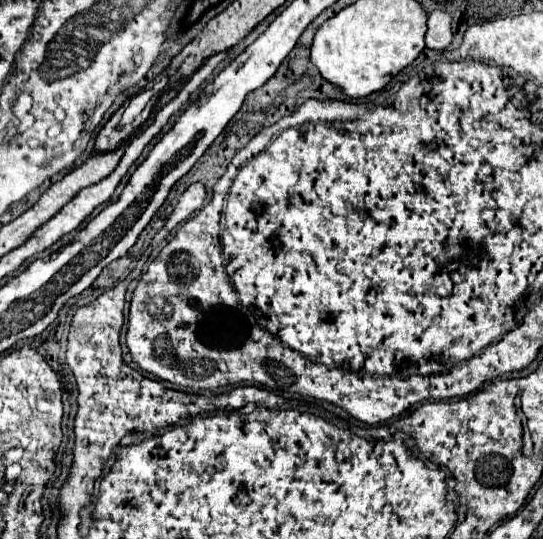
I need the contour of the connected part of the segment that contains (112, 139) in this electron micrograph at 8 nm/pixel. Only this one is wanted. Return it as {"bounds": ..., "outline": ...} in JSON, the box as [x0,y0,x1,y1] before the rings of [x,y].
{"bounds":[95,94,159,152],"outline":[[[155,94],[149,100],[149,104],[145,106],[145,110],[135,118],[135,122],[131,122],[131,124],[125,124],[123,128],[117,128],[119,126],[119,122],[121,122],[121,114],[125,112],[128,106],[128,100],[109,118],[109,122],[103,126],[103,130],[99,132],[99,136],[97,136],[97,142],[95,142],[95,150],[101,150],[101,152],[107,152],[107,150],[115,150],[125,138],[129,138],[133,132],[135,132],[135,128],[139,128],[145,120],[147,120],[147,116],[149,116],[149,112],[151,112],[151,108],[153,108],[153,104],[155,104],[155,100],[157,100],[157,96],[159,94]]]}

